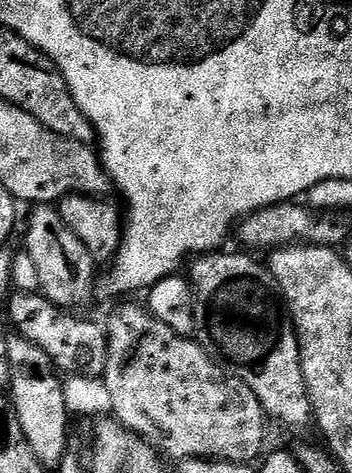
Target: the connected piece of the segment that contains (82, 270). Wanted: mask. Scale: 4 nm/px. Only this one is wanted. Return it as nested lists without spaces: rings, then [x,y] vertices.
[[[37,206],[29,216],[29,229],[25,232],[24,251],[31,254],[39,274],[41,295],[48,296],[56,308],[77,310],[93,296],[93,267],[95,261],[87,246],[75,238],[75,234],[65,225],[60,211],[53,206]]]

